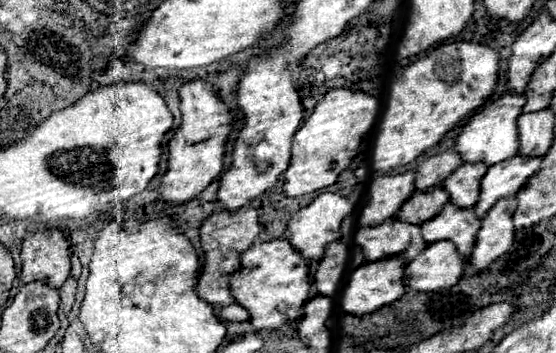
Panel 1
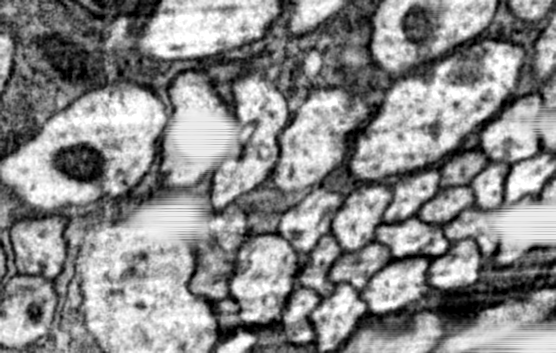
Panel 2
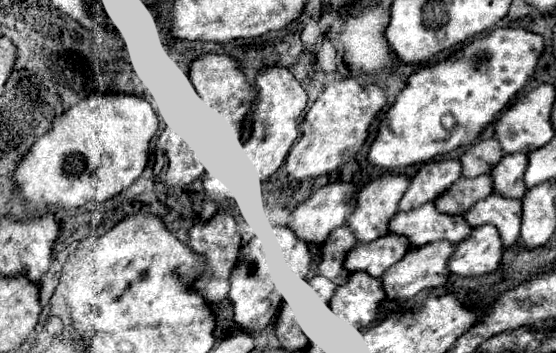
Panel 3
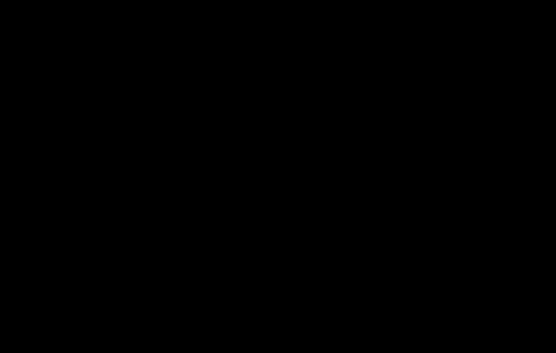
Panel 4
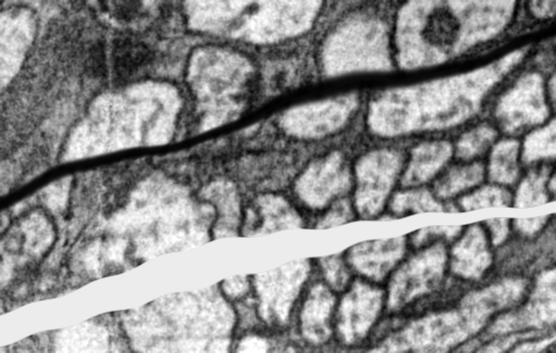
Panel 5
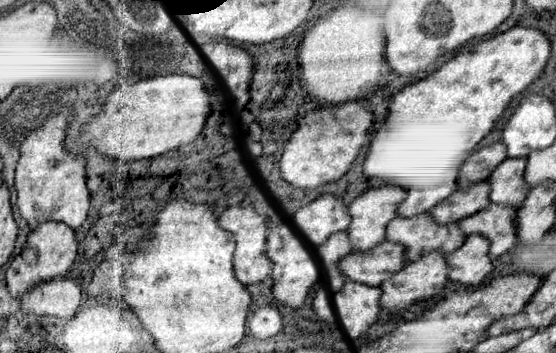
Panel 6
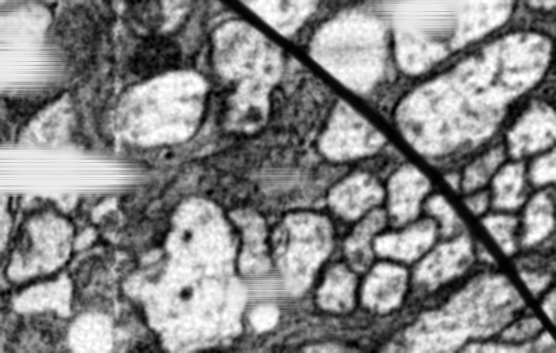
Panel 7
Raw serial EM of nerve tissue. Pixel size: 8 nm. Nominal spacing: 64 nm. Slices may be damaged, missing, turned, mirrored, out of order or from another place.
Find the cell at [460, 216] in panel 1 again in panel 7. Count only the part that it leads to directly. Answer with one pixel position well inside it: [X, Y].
[499, 232]

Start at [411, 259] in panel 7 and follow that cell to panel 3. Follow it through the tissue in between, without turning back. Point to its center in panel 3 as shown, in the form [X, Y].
[373, 258]

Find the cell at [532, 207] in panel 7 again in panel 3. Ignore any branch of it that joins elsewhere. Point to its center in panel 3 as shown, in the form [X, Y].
[540, 214]

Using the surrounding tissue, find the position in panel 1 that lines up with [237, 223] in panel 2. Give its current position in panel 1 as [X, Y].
[249, 224]

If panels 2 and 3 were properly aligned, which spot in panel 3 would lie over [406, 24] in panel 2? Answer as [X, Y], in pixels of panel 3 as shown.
[418, 15]

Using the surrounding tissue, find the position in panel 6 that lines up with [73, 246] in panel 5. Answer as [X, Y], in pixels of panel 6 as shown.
[91, 266]

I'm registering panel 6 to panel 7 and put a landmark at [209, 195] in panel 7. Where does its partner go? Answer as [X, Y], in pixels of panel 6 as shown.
[207, 200]

